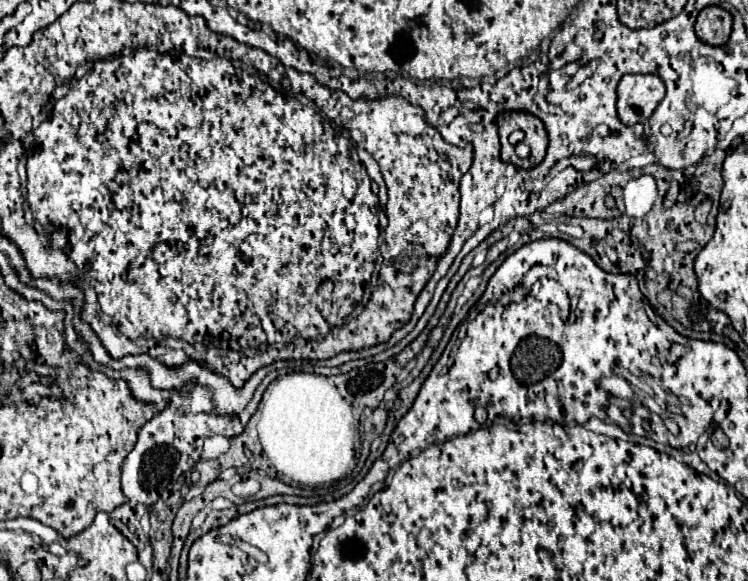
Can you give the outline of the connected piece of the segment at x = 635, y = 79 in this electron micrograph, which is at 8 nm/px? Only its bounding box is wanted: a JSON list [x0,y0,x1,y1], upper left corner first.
[616,74,664,124]

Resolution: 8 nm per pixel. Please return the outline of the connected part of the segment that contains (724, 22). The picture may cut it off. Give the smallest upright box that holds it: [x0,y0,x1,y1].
[696,6,732,46]

